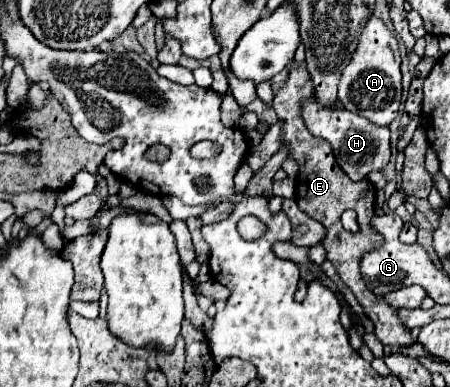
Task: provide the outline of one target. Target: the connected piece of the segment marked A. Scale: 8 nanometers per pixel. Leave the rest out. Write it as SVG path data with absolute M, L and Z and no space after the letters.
M370 17L358 39L356 51L350 63L344 67L338 83L338 101L352 113L370 119L374 125L390 125L398 115L402 99L402 73L400 73L400 51L398 39L378 19Z

